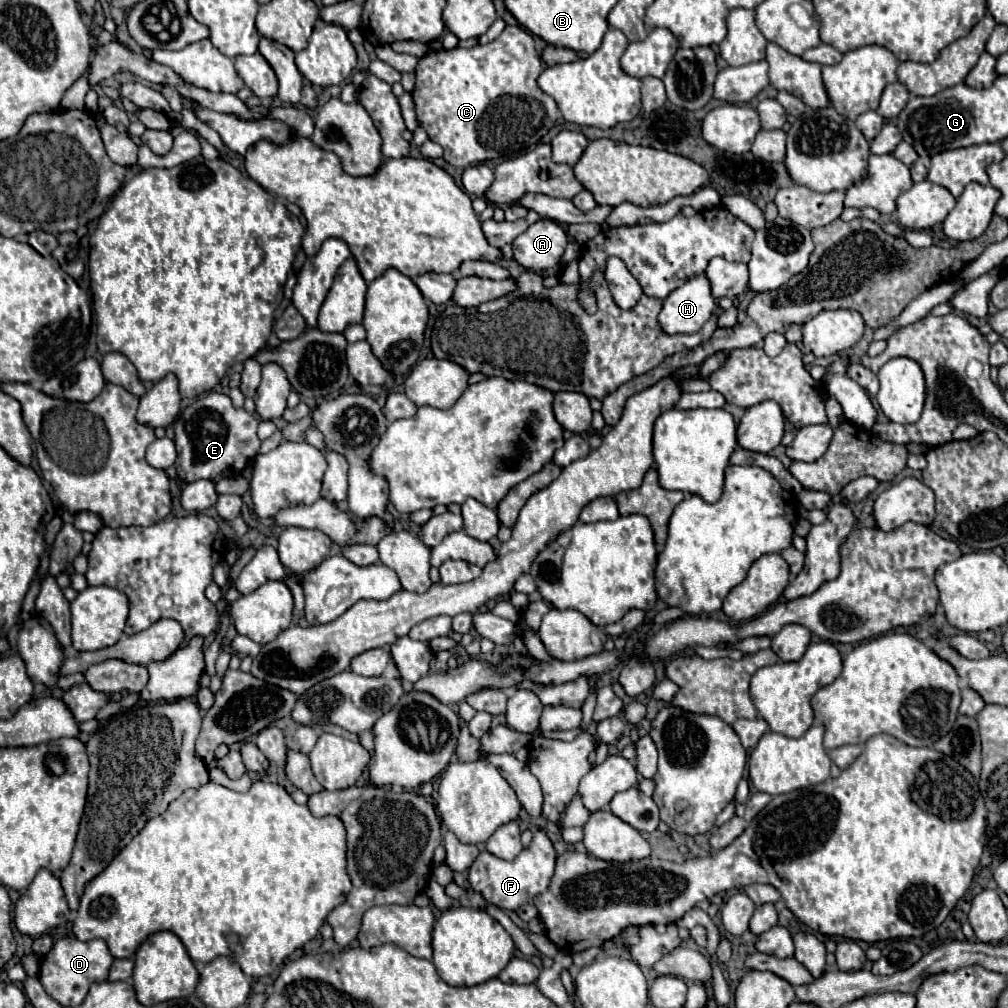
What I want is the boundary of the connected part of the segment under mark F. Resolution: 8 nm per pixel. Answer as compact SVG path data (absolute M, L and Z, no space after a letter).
M537 830L533 834L531 846L523 848L523 852L511 862L505 862L489 852L481 852L479 858L473 862L473 866L469 868L467 880L469 880L469 886L475 892L479 892L489 904L495 904L501 910L519 910L521 906L533 902L535 896L543 894L543 890L547 890L553 878L555 860L557 860L557 852L551 840L543 830Z

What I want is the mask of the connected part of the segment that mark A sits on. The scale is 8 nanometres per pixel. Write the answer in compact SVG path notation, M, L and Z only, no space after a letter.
M539 220L513 240L513 258L527 270L547 270L561 264L565 246L565 230L553 220Z

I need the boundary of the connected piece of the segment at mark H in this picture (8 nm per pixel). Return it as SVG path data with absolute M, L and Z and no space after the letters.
M701 274L701 276L695 276L695 278L687 280L681 288L673 290L663 300L663 308L657 316L657 320L659 320L661 330L667 332L667 334L695 334L709 320L709 316L715 312L715 308L717 308L717 304L711 296L711 284L709 284L707 276Z

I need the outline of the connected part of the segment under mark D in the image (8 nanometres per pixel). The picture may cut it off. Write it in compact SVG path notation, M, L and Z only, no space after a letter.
M67 936L67 938L61 938L59 942L55 942L51 952L41 960L39 980L41 980L43 988L47 990L47 994L51 998L55 998L59 1004L79 1006L85 1000L89 986L93 982L105 982L107 980L111 964L113 964L113 956L107 950L107 944L103 940L81 942L75 936Z

